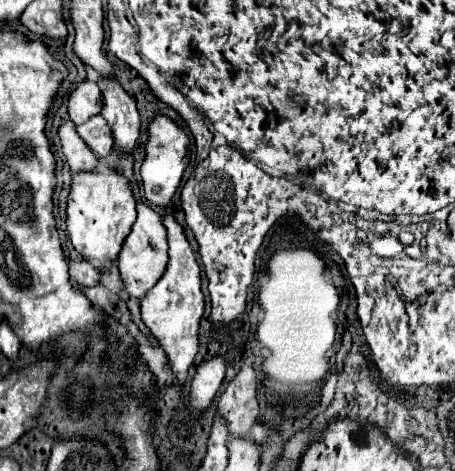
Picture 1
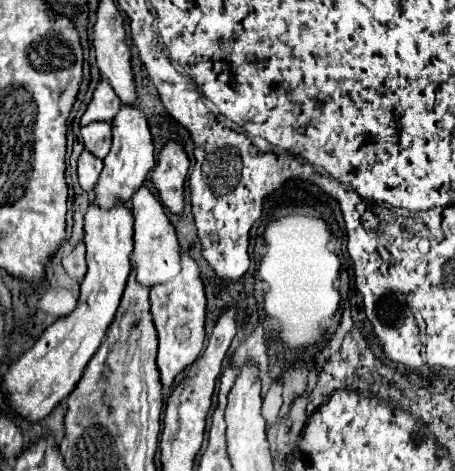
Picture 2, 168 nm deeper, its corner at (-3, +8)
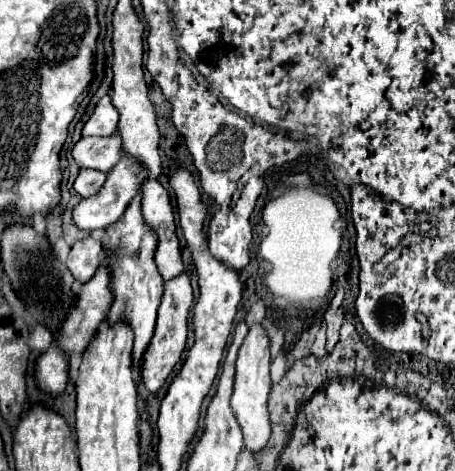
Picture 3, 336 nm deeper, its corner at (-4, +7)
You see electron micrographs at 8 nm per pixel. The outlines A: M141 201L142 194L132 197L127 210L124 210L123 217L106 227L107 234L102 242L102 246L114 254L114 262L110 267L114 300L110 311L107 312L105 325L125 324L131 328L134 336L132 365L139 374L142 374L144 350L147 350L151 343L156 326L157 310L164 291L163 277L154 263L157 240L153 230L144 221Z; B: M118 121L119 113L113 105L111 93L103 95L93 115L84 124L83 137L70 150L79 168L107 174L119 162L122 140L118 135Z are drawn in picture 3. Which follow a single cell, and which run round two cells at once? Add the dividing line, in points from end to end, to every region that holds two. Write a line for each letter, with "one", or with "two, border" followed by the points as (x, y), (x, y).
A: one
B: two, border (117, 132), (115, 131), (107, 136), (83, 136)

